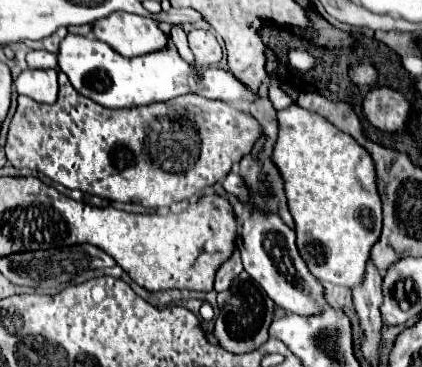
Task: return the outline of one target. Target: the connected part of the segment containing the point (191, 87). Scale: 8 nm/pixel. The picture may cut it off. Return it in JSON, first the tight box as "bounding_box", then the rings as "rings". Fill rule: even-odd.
{"bounding_box":[58,33,278,111],"rings":[[[68,33],[58,51],[58,69],[68,75],[72,87],[110,109],[122,109],[122,107],[138,107],[148,105],[154,101],[170,101],[184,93],[198,93],[208,99],[222,99],[230,101],[234,107],[248,111],[248,105],[256,101],[258,97],[268,97],[268,85],[278,85],[278,79],[274,75],[266,75],[258,91],[250,91],[240,83],[230,71],[218,69],[218,67],[206,67],[196,69],[190,67],[178,53],[172,43],[168,43],[168,49],[160,49],[156,53],[148,53],[144,57],[122,57],[116,53],[110,45],[84,35],[72,35]]]}

